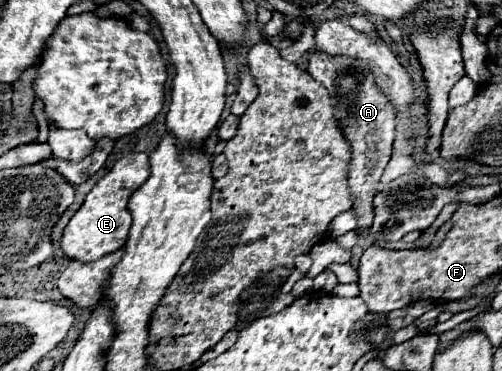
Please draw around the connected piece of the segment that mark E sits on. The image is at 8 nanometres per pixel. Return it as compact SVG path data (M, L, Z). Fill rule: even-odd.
M129 154L115 162L115 166L95 184L87 194L83 206L75 212L61 236L61 250L79 262L93 262L105 254L111 254L127 242L131 228L131 214L127 202L131 194L149 178L149 156L147 154Z

